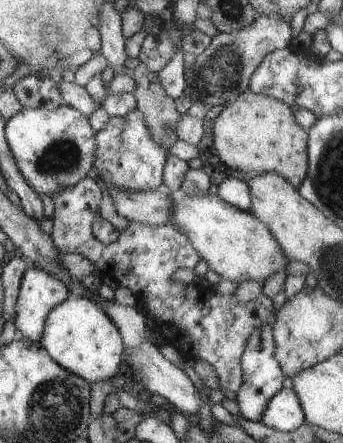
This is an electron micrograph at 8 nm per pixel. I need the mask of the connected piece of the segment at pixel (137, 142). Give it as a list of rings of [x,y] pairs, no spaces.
[[[134,108],[125,116],[110,117],[104,130],[96,132],[96,155],[92,173],[100,176],[106,186],[116,186],[124,190],[158,191],[163,184],[163,169],[169,150],[156,138],[152,138],[150,126],[142,118],[140,110]]]

